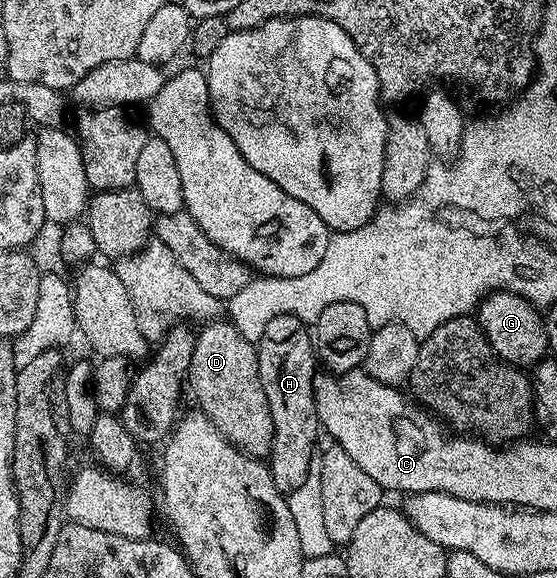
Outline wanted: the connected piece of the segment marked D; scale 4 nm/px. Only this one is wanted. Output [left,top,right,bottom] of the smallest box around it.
[185,319,273,459]

